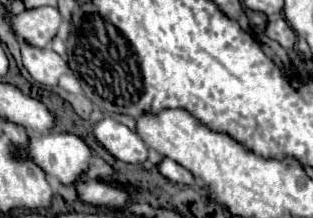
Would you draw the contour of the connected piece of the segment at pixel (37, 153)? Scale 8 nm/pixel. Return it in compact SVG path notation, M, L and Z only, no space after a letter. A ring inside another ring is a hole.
M47 133L31 137L31 159L45 171L55 175L61 183L73 183L83 169L87 169L91 151L83 139L71 133Z

